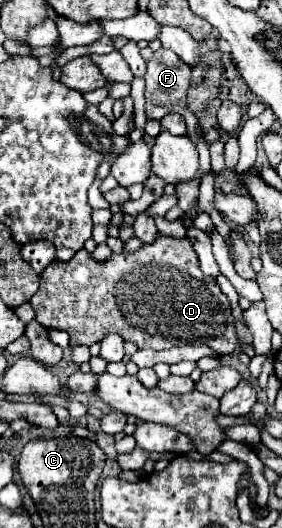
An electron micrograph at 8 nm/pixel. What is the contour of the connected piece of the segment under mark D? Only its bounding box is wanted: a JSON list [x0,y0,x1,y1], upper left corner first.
[29,236,239,356]

